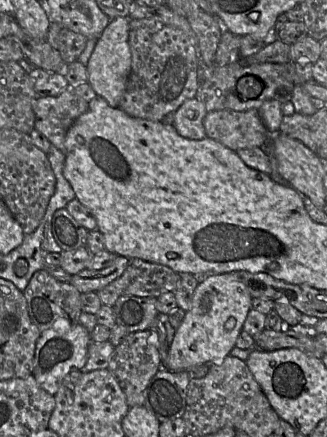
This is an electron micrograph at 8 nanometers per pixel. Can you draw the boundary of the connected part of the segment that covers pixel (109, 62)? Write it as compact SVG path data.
M117 17L110 21L100 34L90 59L86 65L88 80L95 93L103 97L107 103L116 108L126 90L128 77L131 72L131 50L129 45L130 17Z

